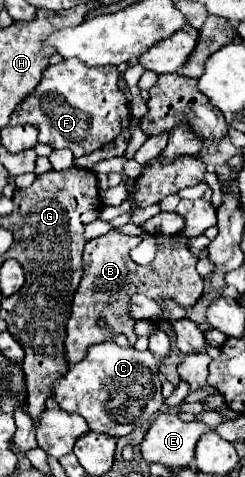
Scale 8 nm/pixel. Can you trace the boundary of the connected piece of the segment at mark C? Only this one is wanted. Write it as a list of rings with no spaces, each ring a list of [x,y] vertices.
[[[117,343],[93,345],[85,359],[69,367],[69,371],[55,381],[55,401],[69,413],[79,413],[91,431],[123,437],[137,427],[145,427],[163,405],[157,359],[151,351],[137,351],[135,347],[119,347]]]

